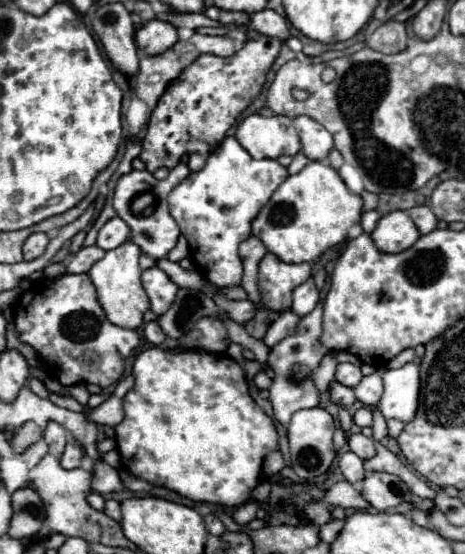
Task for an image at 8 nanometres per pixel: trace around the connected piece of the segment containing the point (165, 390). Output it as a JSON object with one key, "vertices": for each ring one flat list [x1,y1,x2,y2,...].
{"vertices":[[152,347,152,349,142,351,138,355,136,363,134,363,134,369,132,369,134,387,124,397,126,417,114,429,116,431,116,441,118,441,118,453,122,455,122,461,126,463,130,473,144,479,144,481,150,481,154,485,168,487,168,489,172,489,172,491,176,491,182,497,188,497,192,501,206,501,206,503,216,503,216,505,224,505,224,507,234,507,234,505,240,505,242,501,246,501,250,497,250,489,254,489,262,479,262,459,264,459,264,455,278,449,278,431,276,431,272,419,264,413,264,409,260,409,256,405,256,401,250,397,248,385,246,385,246,375,242,377,242,373,244,373,242,367,232,357,228,357,226,353,206,353,206,351,168,353,160,347]]}

